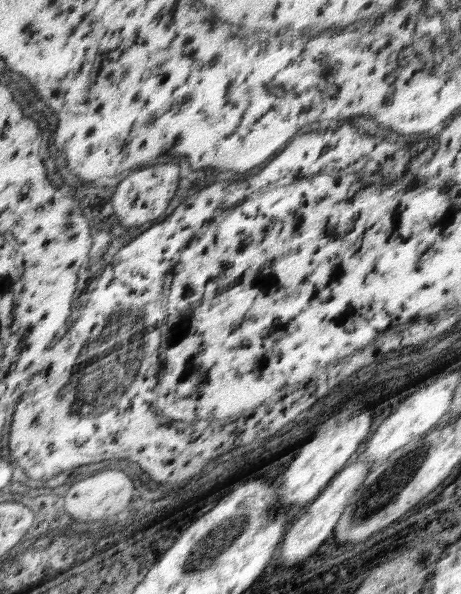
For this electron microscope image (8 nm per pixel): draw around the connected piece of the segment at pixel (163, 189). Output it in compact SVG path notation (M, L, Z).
M158 164L158 166L148 166L142 170L136 170L132 176L128 176L120 186L114 196L114 206L116 214L120 216L124 226L140 226L146 222L156 220L170 204L178 190L178 180L180 180L180 168L178 164Z

